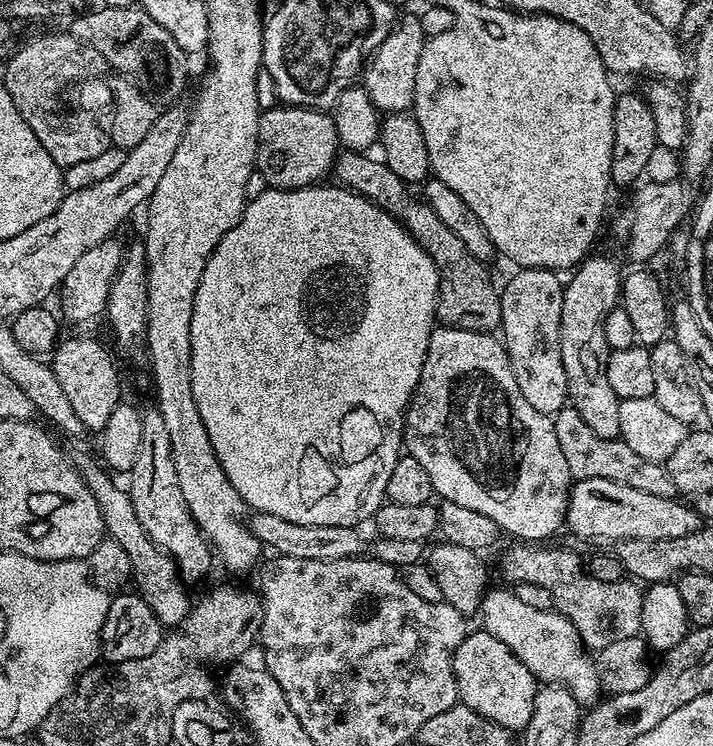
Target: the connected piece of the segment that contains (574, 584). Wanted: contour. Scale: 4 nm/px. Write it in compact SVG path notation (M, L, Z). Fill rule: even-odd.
M512 542L512 545L500 556L500 572L506 579L512 580L513 585L533 583L542 586L550 593L553 599L553 609L560 612L578 630L585 648L599 650L611 646L621 638L634 638L640 635L642 622L642 598L644 597L641 585L625 578L618 582L598 582L589 574L585 561L580 560L576 552L568 548L544 548L548 546L533 546L528 542Z

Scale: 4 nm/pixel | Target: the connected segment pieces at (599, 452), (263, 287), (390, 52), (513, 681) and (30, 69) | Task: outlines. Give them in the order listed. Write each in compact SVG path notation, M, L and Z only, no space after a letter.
M565 406L555 413L552 421L554 434L558 434L558 447L566 458L566 466L570 470L573 481L586 478L606 478L610 482L618 482L622 486L634 486L634 490L643 490L645 494L658 494L658 498L676 496L674 482L670 482L670 474L664 464L650 462L650 458L642 458L626 442L619 438L598 438L590 426L586 426L582 414L571 406Z
M332 182L311 184L309 188L268 188L258 198L248 200L240 220L218 242L218 246L210 254L206 262L206 270L202 270L202 278L198 282L198 290L194 294L194 310L190 314L190 386L194 392L194 406L202 418L202 426L206 426L206 434L210 434L210 446L214 446L214 454L226 470L226 478L230 478L230 486L238 490L245 505L253 513L265 512L275 517L284 518L287 522L296 522L305 526L346 526L356 528L363 520L371 521L381 504L385 503L388 494L390 473L399 462L404 443L404 413L408 410L408 401L416 388L418 378L422 374L422 362L426 358L426 350L430 342L430 334L437 323L436 300L440 297L440 275L434 266L432 256L418 246L418 242L405 229L399 220L395 220L386 210L382 210L374 202L364 196L358 196L348 188L337 186Z
M401 15L393 26L392 33L364 65L362 86L366 94L370 94L370 102L374 102L377 112L391 114L411 109L414 102L414 78L418 78L418 58L422 58L425 39L419 15Z
M477 630L469 631L452 659L456 694L459 703L470 706L482 718L490 718L509 730L522 730L530 722L530 714L534 711L534 698L538 691L538 681L522 662L506 646L506 642L498 642L494 634Z
M67 31L56 32L53 36L40 36L29 44L21 43L3 68L2 83L14 106L18 106L18 114L26 118L26 126L34 130L38 142L46 146L46 154L50 154L61 169L95 158L109 148L102 120L100 124L100 111L103 108L105 111L112 102L112 89L106 79L110 69L98 50Z

